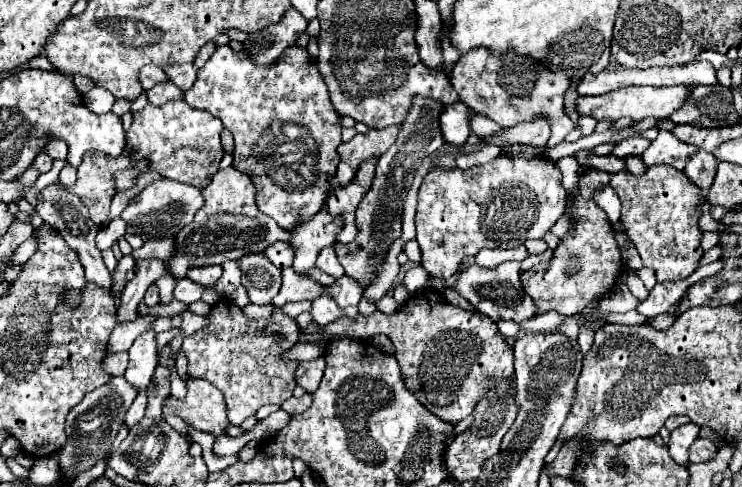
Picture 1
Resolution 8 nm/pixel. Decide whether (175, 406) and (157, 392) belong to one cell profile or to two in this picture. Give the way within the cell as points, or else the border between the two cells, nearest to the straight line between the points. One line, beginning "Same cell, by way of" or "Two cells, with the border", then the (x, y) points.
Two cells, with the border (162, 417), (163, 402), (168, 398), (168, 395), (171, 394)

